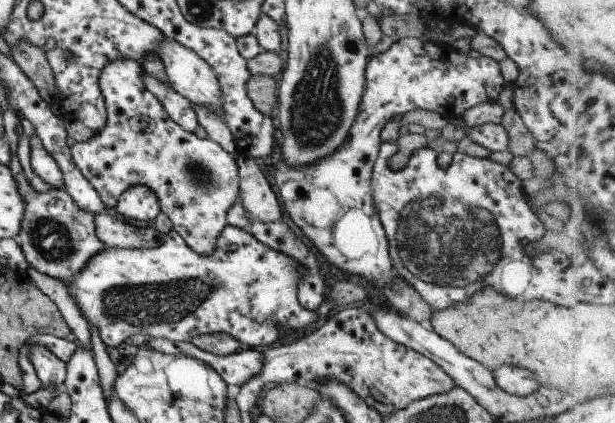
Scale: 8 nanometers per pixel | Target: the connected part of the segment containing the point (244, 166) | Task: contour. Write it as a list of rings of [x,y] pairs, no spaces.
[[[236,155],[240,176],[241,204],[249,210],[253,220],[270,223],[281,220],[281,206],[269,182],[254,159]]]

